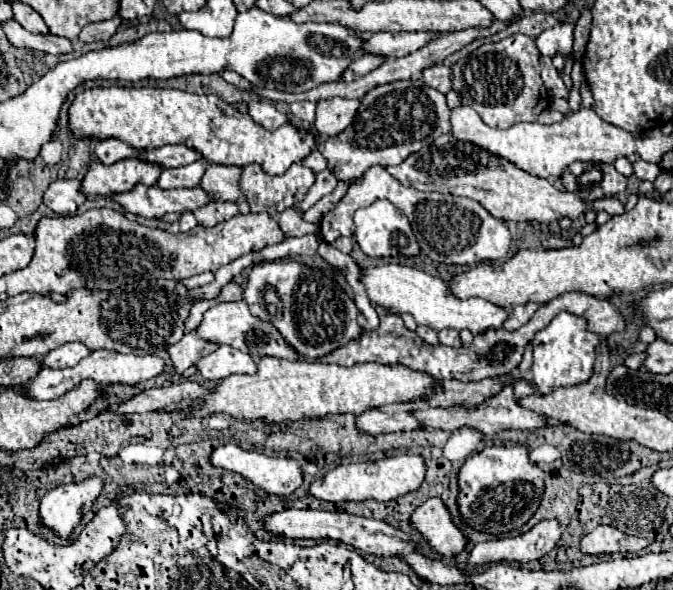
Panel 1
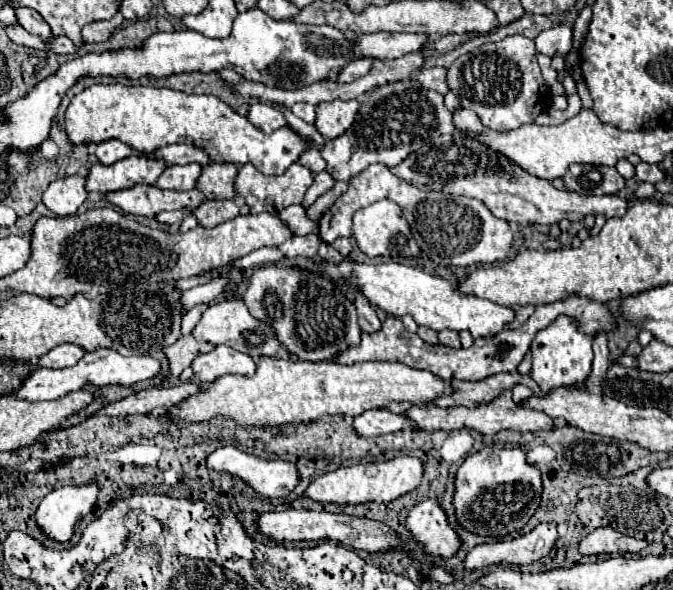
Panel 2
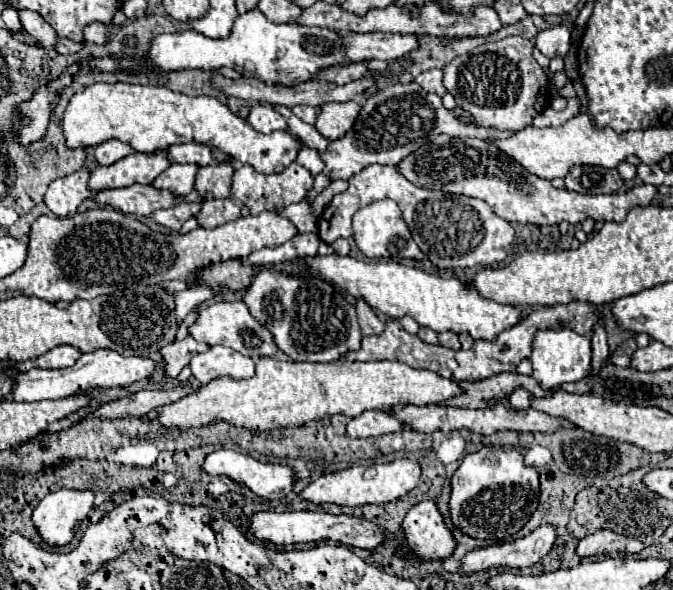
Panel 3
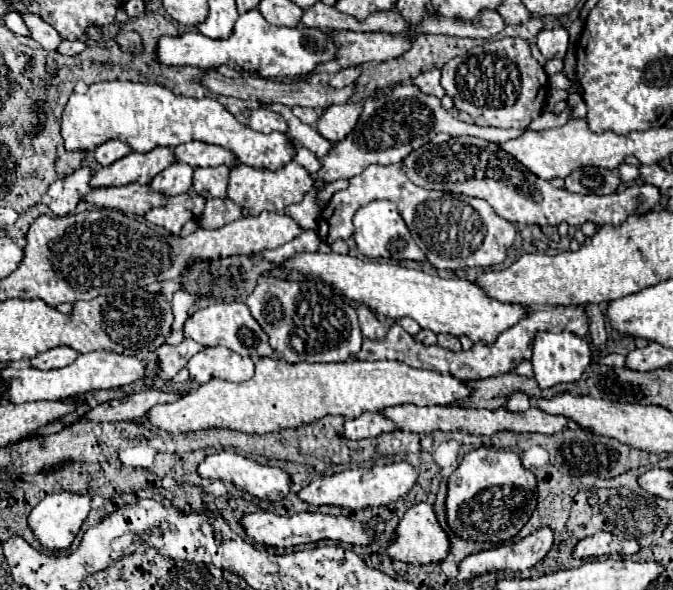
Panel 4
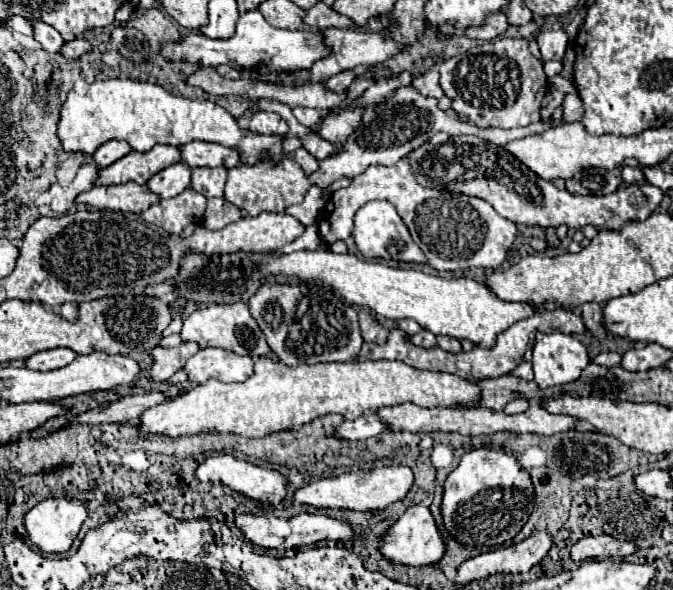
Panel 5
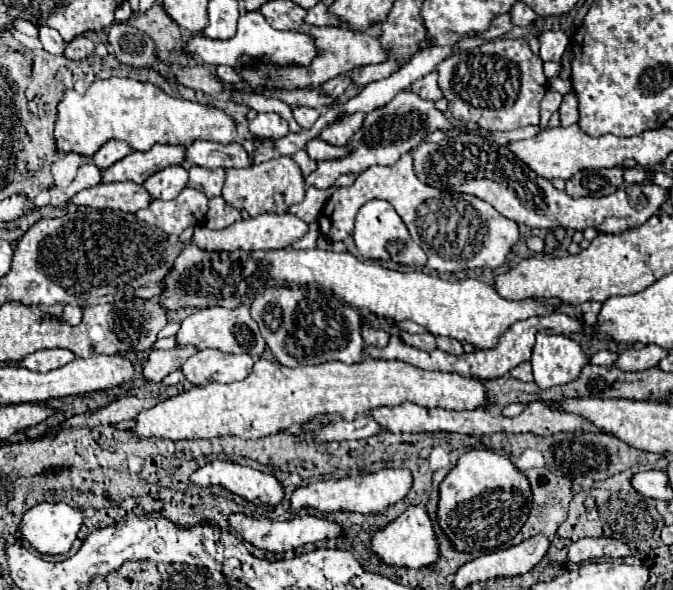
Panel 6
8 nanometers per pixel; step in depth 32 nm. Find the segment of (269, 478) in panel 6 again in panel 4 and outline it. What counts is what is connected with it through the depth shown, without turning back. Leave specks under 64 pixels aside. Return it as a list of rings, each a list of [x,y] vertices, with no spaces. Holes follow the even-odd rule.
[[[220,450],[216,454],[210,454],[206,456],[206,460],[200,464],[198,468],[198,474],[202,478],[220,478],[220,480],[226,480],[226,482],[232,482],[234,486],[238,486],[240,490],[246,490],[250,492],[252,496],[260,498],[260,500],[268,500],[268,502],[276,502],[276,500],[282,500],[288,492],[290,492],[290,474],[284,470],[284,468],[278,468],[278,466],[264,466],[264,464],[258,464],[234,450]]]

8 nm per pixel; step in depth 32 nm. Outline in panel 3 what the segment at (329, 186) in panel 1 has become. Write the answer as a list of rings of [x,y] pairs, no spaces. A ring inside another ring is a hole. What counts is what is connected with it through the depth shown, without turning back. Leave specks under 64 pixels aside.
[[[318,174],[316,178],[314,178],[314,186],[310,188],[310,192],[308,192],[308,196],[306,196],[306,200],[314,200],[324,188],[328,188],[332,184],[332,180],[326,176],[326,174]]]

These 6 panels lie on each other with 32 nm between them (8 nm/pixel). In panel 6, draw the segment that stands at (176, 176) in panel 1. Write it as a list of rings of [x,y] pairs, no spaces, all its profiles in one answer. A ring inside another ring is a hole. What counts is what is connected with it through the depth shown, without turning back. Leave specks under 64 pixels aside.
[[[184,166],[164,168],[144,182],[144,188],[150,192],[150,196],[158,200],[172,200],[186,186],[188,186],[188,168]]]

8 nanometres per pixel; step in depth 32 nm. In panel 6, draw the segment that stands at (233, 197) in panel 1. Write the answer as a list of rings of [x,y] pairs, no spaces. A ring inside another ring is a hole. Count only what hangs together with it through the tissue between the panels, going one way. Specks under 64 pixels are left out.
[[[190,166],[190,180],[188,186],[194,190],[204,192],[208,198],[222,196],[222,186],[224,186],[224,168],[200,168],[200,166]]]

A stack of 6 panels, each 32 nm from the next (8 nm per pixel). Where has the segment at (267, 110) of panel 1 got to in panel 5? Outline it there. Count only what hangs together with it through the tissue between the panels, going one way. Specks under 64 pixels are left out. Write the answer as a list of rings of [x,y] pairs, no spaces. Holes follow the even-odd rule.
[[[256,110],[252,114],[248,128],[252,132],[258,132],[258,134],[286,136],[286,132],[288,132],[288,124],[282,120],[282,116],[276,116],[274,112],[260,112],[260,110]]]

